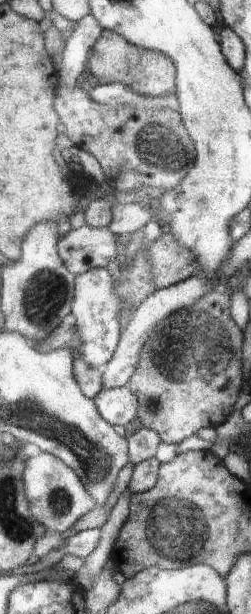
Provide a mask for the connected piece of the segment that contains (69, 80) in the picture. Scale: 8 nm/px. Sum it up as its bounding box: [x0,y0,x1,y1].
[60,16,103,86]

